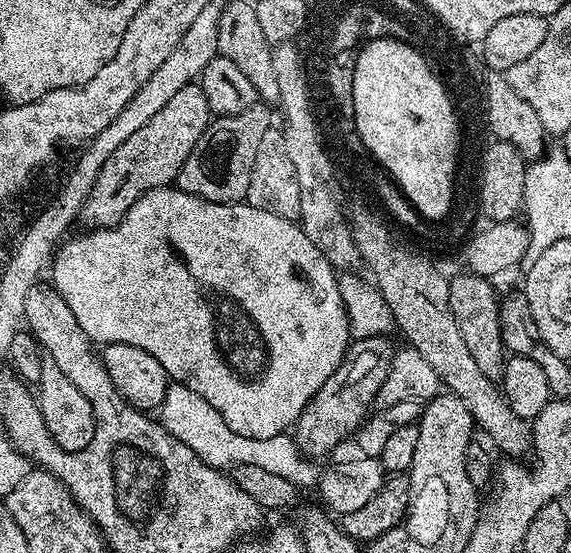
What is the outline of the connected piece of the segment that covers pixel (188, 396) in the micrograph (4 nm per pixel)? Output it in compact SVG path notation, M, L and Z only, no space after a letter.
M171 382L167 386L160 414L162 414L160 416L162 428L176 441L192 449L192 453L196 453L198 458L210 467L268 469L268 473L280 473L284 481L292 481L299 489L317 488L320 474L319 464L301 455L289 434L283 433L267 439L240 437L240 433L228 429L224 417L220 417L220 413L216 413L216 409L212 409L212 405L208 405L208 401L200 397L200 393L192 393L192 389L188 389L182 383Z

